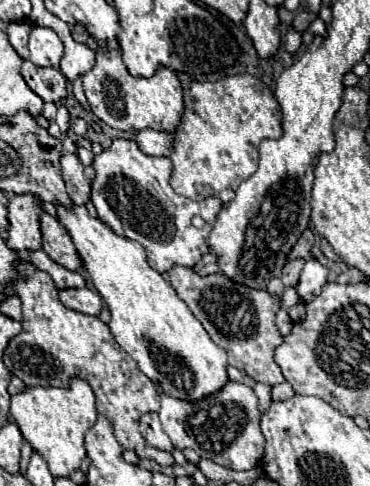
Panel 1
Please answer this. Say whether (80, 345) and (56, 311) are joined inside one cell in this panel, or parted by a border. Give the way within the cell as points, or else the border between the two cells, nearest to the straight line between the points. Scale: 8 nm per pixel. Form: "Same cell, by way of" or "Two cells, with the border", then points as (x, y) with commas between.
Same cell, by way of (67, 327)

